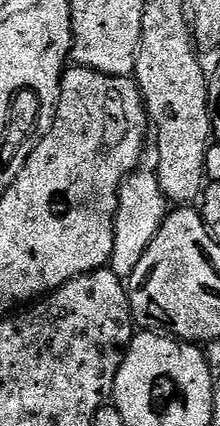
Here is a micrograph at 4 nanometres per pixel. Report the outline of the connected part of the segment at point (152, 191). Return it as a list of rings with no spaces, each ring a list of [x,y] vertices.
[[[137,170],[124,179],[120,186],[120,197],[116,207],[116,221],[114,222],[114,250],[110,267],[114,275],[127,278],[134,274],[138,262],[142,262],[142,254],[154,242],[162,222],[167,218],[170,211],[170,201],[164,195],[160,179],[155,171]]]

